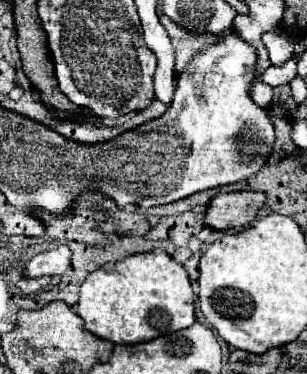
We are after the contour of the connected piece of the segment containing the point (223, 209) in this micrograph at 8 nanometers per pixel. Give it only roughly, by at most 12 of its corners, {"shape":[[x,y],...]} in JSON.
{"shape":[[217,194],[207,204],[203,226],[245,226],[265,194]]}

